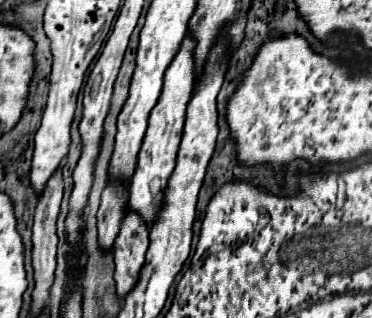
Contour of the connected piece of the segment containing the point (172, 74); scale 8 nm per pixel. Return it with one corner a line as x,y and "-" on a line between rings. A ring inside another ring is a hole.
186,34
178,54
174,56
172,64
166,70
162,94
160,94
154,110
150,112
142,150
138,152
138,166
134,170
134,178
132,178
132,186
130,186
130,208
138,210
138,214
142,214
142,218
148,224
154,222
156,212
160,210
162,190
166,188
170,172
174,170
174,164
176,164
176,152
178,152
178,144
180,144
180,136
182,136
186,104
188,104
188,100
192,96
192,88
194,88
194,46
198,46
198,42
194,42
194,38
190,38
190,34

